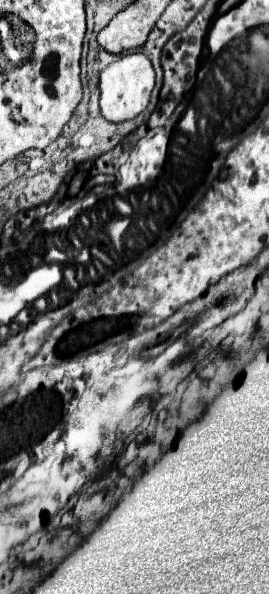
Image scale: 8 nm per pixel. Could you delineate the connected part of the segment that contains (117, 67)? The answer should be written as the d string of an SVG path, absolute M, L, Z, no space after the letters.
M126 53L100 73L100 111L112 123L122 123L140 115L154 89L154 69L144 53Z

